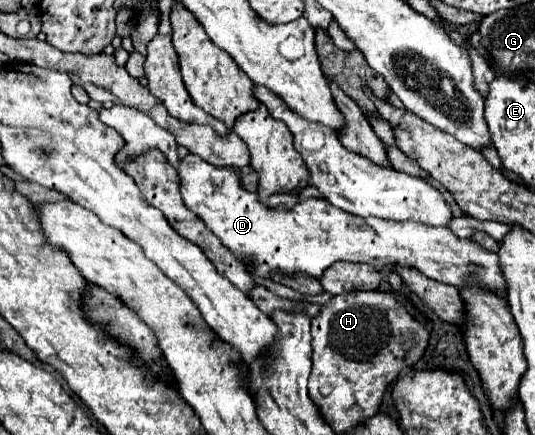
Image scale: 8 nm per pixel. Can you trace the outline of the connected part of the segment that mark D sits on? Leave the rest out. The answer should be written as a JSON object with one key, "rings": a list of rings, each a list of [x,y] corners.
{"rings":[[[196,154],[180,158],[180,192],[184,204],[204,220],[204,224],[228,246],[236,258],[248,260],[250,272],[260,278],[270,280],[274,270],[284,274],[304,272],[320,278],[322,272],[338,260],[364,262],[374,268],[382,266],[408,266],[416,268],[424,276],[452,286],[462,286],[464,282],[480,284],[482,288],[496,290],[496,294],[506,296],[504,276],[500,272],[498,256],[484,252],[470,238],[458,238],[448,228],[436,228],[412,220],[392,222],[374,216],[360,218],[340,208],[334,208],[328,200],[310,198],[296,204],[294,210],[286,208],[264,208],[256,192],[246,192],[240,188],[238,174],[230,172],[218,186],[210,178],[214,170],[212,164],[204,162]]]}

